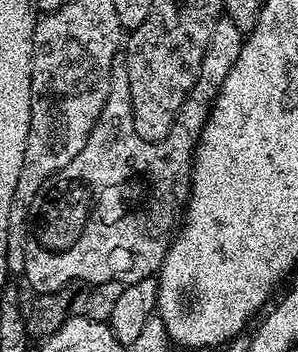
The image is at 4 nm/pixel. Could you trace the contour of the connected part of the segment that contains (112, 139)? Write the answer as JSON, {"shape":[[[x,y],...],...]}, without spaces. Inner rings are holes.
{"shape":[[[221,16],[220,21],[214,23],[214,35],[210,35],[210,43],[206,47],[206,55],[202,55],[202,67],[200,68],[198,79],[194,83],[192,90],[188,92],[188,98],[182,103],[182,107],[178,111],[178,115],[174,119],[170,131],[161,141],[147,141],[139,137],[134,131],[130,83],[128,82],[128,63],[123,56],[116,56],[112,64],[112,82],[110,83],[108,98],[98,115],[98,119],[94,123],[94,127],[90,131],[90,135],[86,139],[86,147],[82,147],[82,151],[78,151],[78,155],[74,155],[74,159],[70,159],[70,163],[66,163],[66,167],[62,167],[51,179],[41,185],[38,195],[34,198],[32,206],[28,209],[28,219],[26,222],[28,238],[24,241],[24,277],[28,280],[29,287],[33,289],[33,294],[39,295],[41,293],[49,293],[50,291],[58,291],[62,286],[72,285],[73,283],[77,283],[76,281],[88,281],[87,284],[89,286],[106,283],[104,277],[111,277],[113,281],[123,281],[125,285],[129,285],[130,283],[138,283],[142,279],[159,274],[160,264],[168,253],[170,238],[173,236],[174,230],[178,225],[178,213],[176,217],[176,188],[179,187],[180,181],[187,182],[189,180],[192,155],[196,152],[196,143],[200,139],[200,131],[203,129],[208,118],[208,110],[216,102],[216,96],[220,94],[222,83],[226,79],[226,75],[230,73],[230,67],[234,67],[234,63],[238,61],[238,55],[244,46],[244,39],[245,34],[238,27],[234,27],[234,23],[229,17]]]}

